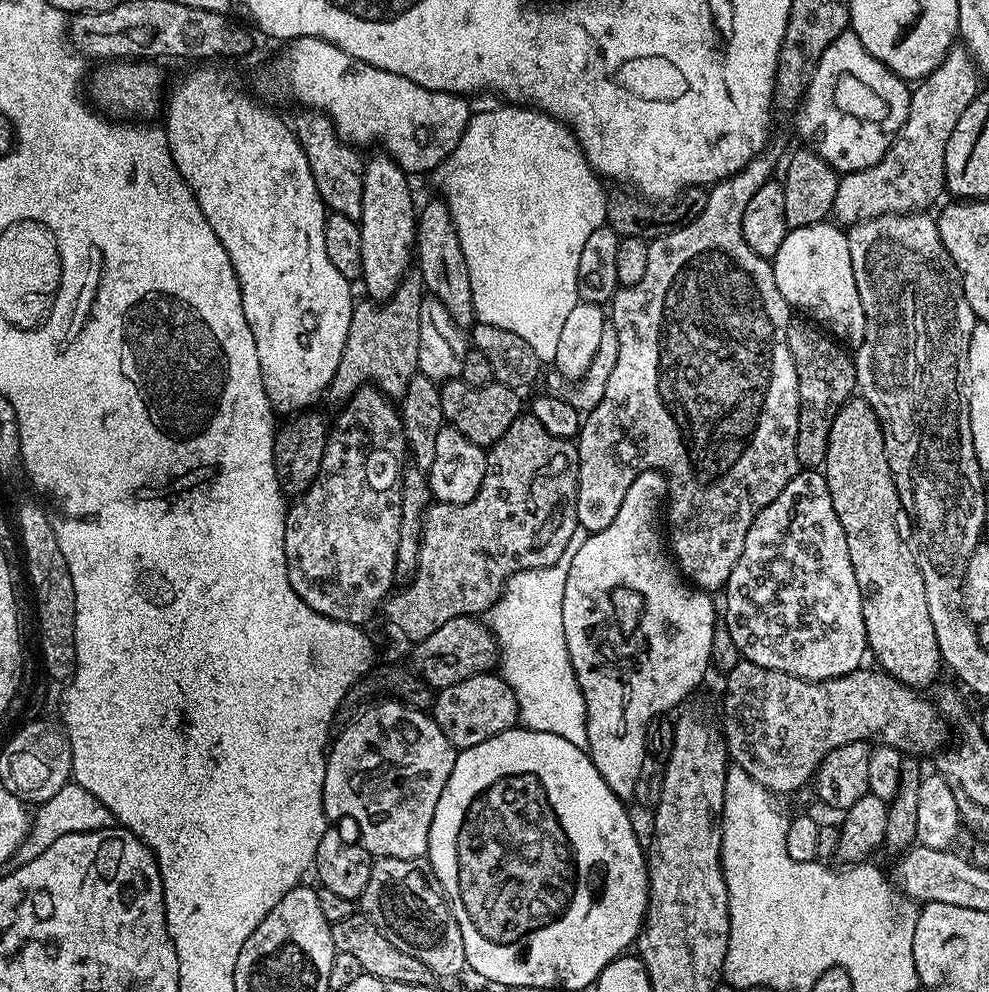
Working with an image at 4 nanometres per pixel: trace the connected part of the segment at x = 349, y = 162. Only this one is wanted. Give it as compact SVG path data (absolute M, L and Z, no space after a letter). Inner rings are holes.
M304 110L294 123L296 141L308 159L310 170L314 174L314 186L318 190L320 200L328 212L346 214L346 218L359 221L362 214L362 194L364 193L365 161L355 147L349 146L340 139L332 125L332 117L325 116L319 110Z

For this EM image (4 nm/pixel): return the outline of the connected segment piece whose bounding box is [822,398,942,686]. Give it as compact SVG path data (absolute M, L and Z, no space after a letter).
M862 398L845 400L831 417L828 426L828 449L824 455L822 473L829 484L834 513L842 524L842 530L845 531L854 577L861 588L867 647L872 656L876 655L875 663L901 684L920 686L916 684L930 683L939 674L940 668L942 669L942 661L934 626L931 625L930 612L927 610L926 587L923 586L916 555L905 533L900 533L902 511L890 466L887 464L887 454L884 452L880 420L872 407Z

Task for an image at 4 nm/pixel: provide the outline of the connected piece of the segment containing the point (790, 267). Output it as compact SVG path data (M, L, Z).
M828 223L785 231L782 246L778 246L776 255L770 260L772 273L789 309L796 311L797 308L805 312L809 321L827 330L841 345L855 350L864 341L866 314L862 310L860 291L854 282L854 266L850 262L850 246L845 229Z

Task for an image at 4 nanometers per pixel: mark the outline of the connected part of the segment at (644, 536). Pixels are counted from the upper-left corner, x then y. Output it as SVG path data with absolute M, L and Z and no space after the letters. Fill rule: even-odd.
M640 472L634 482L630 482L630 490L626 490L626 498L622 498L622 506L618 506L618 514L610 526L602 530L585 535L577 552L571 553L572 565L570 572L566 574L566 590L562 598L562 630L572 632L572 645L568 647L570 662L580 664L576 672L576 680L588 680L588 692L584 696L596 696L596 720L612 720L612 728L596 728L596 752L591 756L592 760L604 760L604 772L602 778L608 781L610 790L621 800L628 802L636 792L636 783L640 780L640 771L644 768L644 756L646 757L646 730L648 728L636 728L636 720L644 720L644 712L656 712L652 704L665 704L668 707L668 696L676 696L676 688L684 688L684 680L692 680L692 664L713 663L712 643L718 629L718 608L712 605L713 597L709 593L686 582L679 568L676 567L666 540L656 531L662 524L662 505L668 498L668 478L662 472ZM668 672L676 672L676 688L668 688ZM620 720L628 720L628 728L620 728Z

